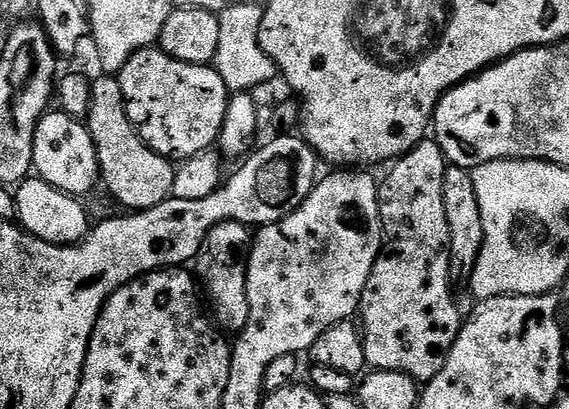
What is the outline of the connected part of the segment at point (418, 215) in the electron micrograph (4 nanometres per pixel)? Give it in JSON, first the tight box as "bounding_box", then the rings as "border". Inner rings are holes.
{"bounding_box":[358,139,462,383],"border":[[[425,139],[389,169],[392,170],[385,175],[384,181],[382,177],[378,185],[384,245],[370,271],[370,279],[366,279],[358,310],[359,320],[364,320],[364,359],[373,370],[398,371],[402,375],[410,375],[418,383],[427,383],[439,375],[442,367],[446,367],[446,359],[458,339],[462,324],[460,309],[452,294],[454,282],[448,258],[451,233],[443,207],[444,152],[435,139]]]}

